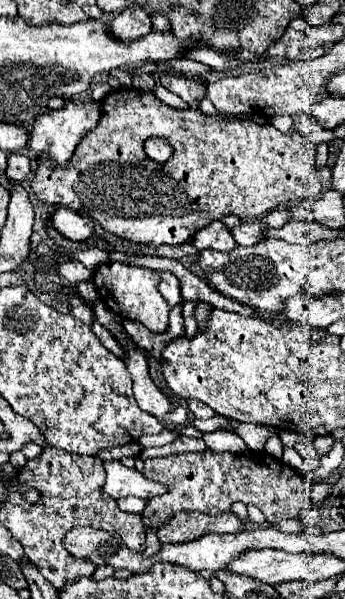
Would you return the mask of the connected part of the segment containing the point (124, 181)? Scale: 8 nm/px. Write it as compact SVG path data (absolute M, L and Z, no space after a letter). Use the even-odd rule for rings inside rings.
M162 73L160 77L160 83L176 93L178 97L182 97L184 101L188 101L188 109L186 111L178 111L178 109L172 109L168 105L164 105L154 93L144 93L144 91L138 91L134 87L120 87L120 89L112 89L106 97L104 97L104 105L102 105L102 117L98 121L98 125L84 135L84 139L78 143L72 159L68 161L66 167L60 167L56 163L52 163L52 159L48 157L48 153L44 153L40 159L38 159L38 169L36 169L36 175L34 179L30 181L30 187L32 191L36 193L36 197L42 201L42 203L54 203L54 205L62 205L62 207L68 207L84 217L92 217L96 223L100 223L100 227L120 239L128 239L128 241L134 241L134 243L144 243L144 245L180 245L180 243L186 243L188 239L194 237L196 231L204 229L206 225L210 225L212 221L216 219L222 219L224 215L236 215L240 217L242 221L254 221L258 217L262 217L264 213L268 211L274 211L278 205L282 203L296 203L300 199L306 199L306 197L316 197L322 193L322 183L318 179L318 169L314 165L314 157L316 157L316 143L308 141L306 137L302 137L300 133L280 133L278 129L274 129L272 125L256 125L252 121L220 121L220 119L210 119L210 117L204 117L198 109L198 103L204 99L206 95L206 83L202 77L184 77L184 75L178 75L178 73ZM148 137L166 137L170 141L170 145L174 147L174 155L166 161L166 163L156 163L152 159L148 159L148 155L144 153L144 141Z

